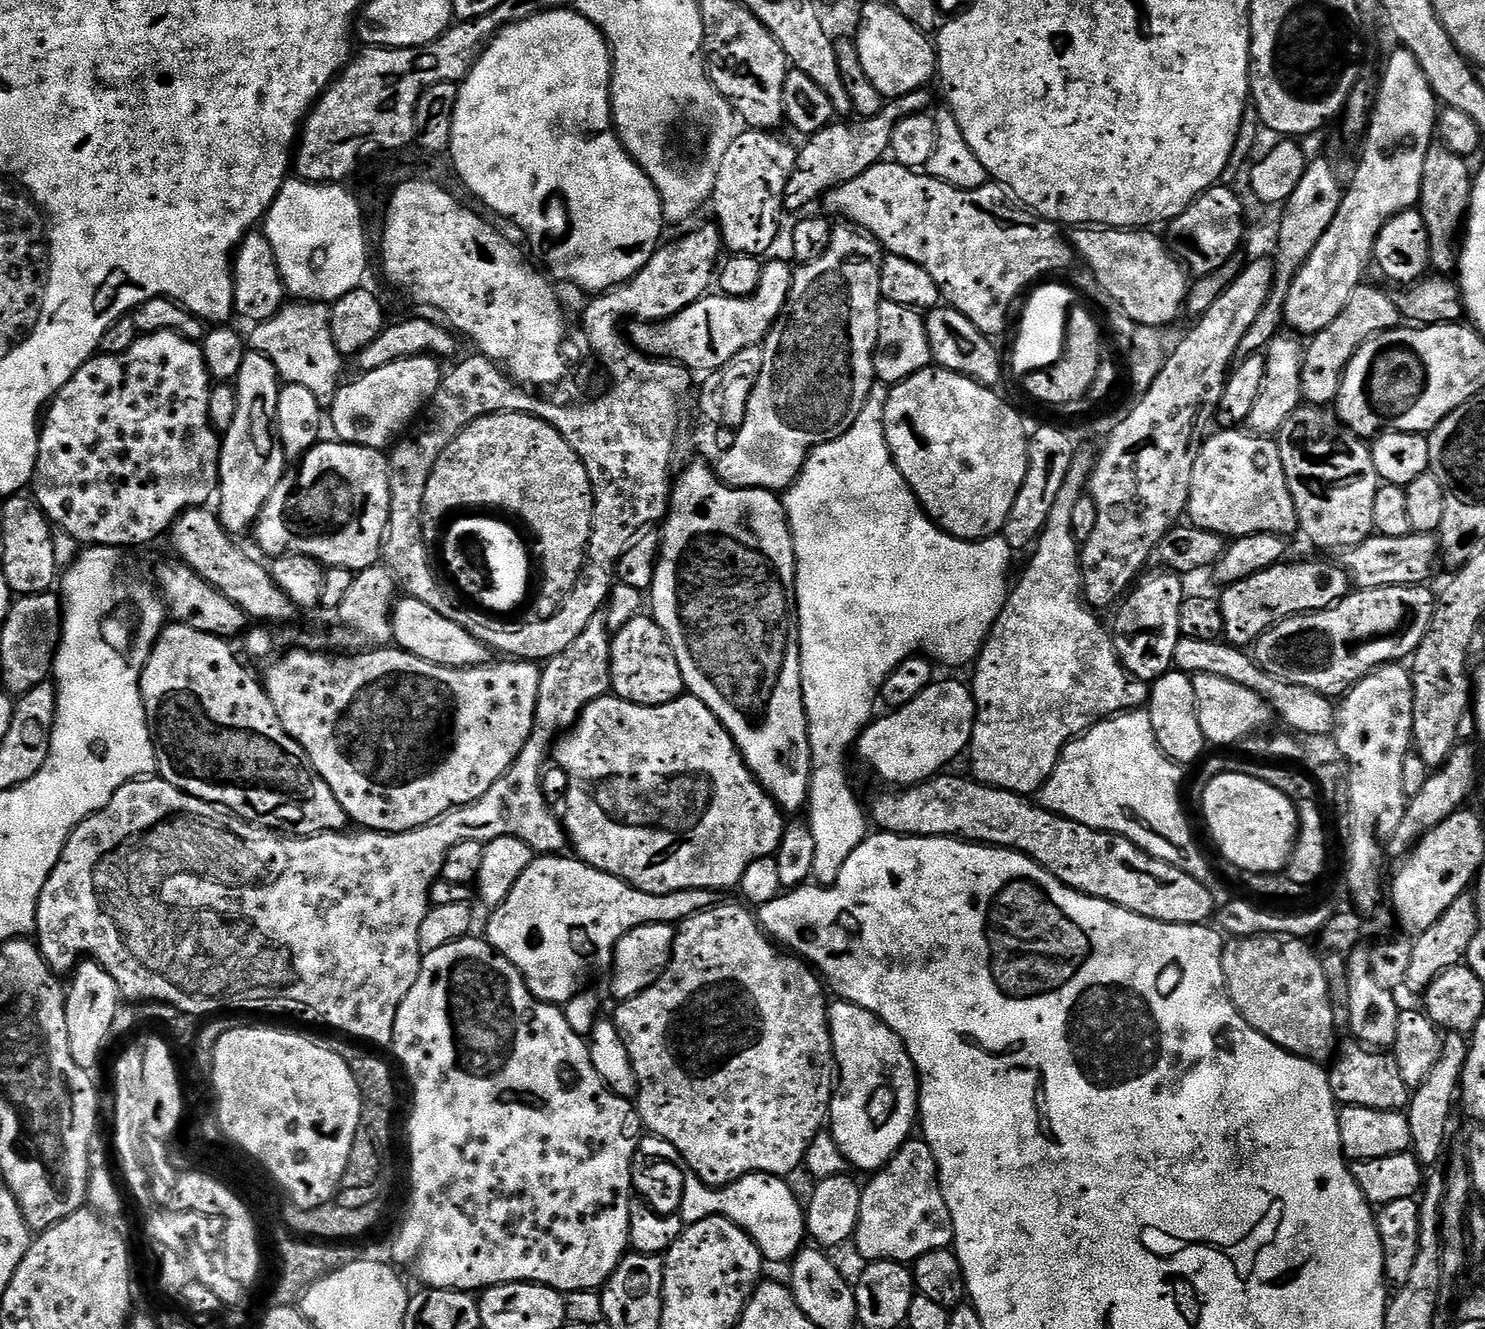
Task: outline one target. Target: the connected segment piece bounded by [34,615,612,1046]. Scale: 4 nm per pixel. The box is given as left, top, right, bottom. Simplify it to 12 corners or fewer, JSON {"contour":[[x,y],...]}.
{"contour":[[603,615],[482,798],[277,834],[159,778],[68,835],[34,939],[128,1002],[391,1045],[458,842],[565,851],[540,771]]}

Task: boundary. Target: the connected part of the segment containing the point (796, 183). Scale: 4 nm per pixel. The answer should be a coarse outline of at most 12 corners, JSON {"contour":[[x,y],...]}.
{"contour":[[927,87],[799,145],[784,211],[803,213],[889,155],[894,126],[933,107]]}

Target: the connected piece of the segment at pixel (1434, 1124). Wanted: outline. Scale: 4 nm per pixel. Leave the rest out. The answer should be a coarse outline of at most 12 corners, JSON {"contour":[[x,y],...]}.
{"contour":[[1447,1033],[1406,1110],[1413,1153],[1433,1167],[1468,1057]]}

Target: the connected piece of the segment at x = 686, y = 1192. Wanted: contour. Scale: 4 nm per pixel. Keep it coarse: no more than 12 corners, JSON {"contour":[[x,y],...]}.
{"contour":[[684,1173],[685,1225],[725,1216],[765,1261],[806,1244],[806,1208],[782,1176],[724,1188]]}

